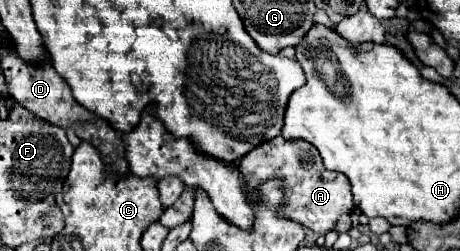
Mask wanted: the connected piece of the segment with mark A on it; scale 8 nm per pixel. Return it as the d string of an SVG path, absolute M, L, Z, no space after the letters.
M281 136L267 140L259 146L255 146L251 152L247 152L239 160L239 170L249 178L249 188L255 188L261 180L279 176L285 180L287 190L287 208L285 214L297 222L301 222L305 228L313 232L329 232L335 228L335 222L343 214L351 214L355 210L351 184L345 174L331 172L323 168L321 156L313 144L305 140L285 140Z

